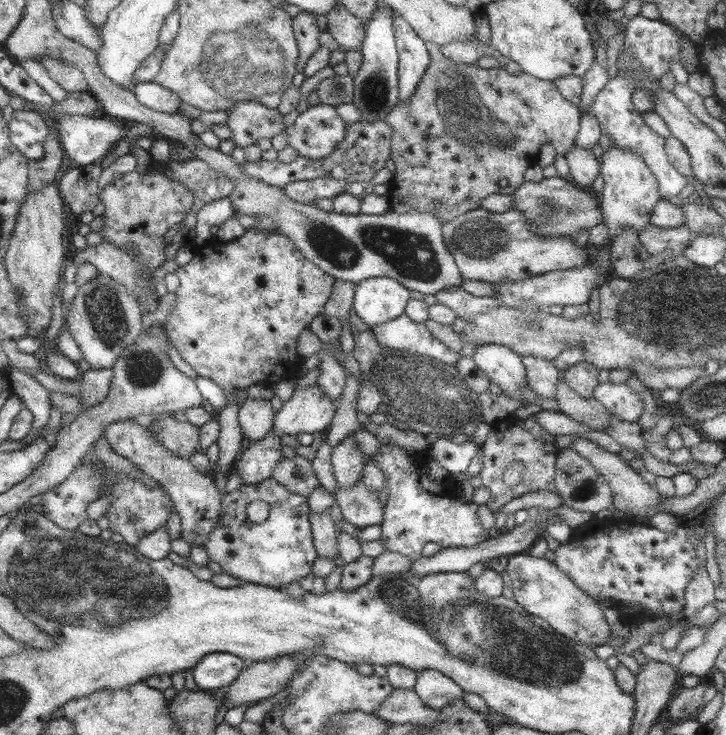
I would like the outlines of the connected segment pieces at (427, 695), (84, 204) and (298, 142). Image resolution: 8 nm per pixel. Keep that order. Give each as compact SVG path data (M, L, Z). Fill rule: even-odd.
M433 669L417 671L415 673L415 682L412 689L416 692L416 695L428 708L435 710L439 710L453 699L462 698L462 694L464 693L463 688L450 679L448 675L441 674L439 671Z
M100 163L69 169L57 184L70 212L79 216L82 211L90 211L97 202L97 178L103 169Z
M317 103L302 110L293 124L285 128L285 140L299 156L321 159L332 154L337 144L343 141L346 125L335 107ZM305 132L311 136L307 138Z

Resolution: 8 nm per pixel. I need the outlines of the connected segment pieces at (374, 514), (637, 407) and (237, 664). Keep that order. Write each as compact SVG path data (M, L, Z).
M359 480L349 488L336 486L334 500L343 521L361 530L381 524L383 504L379 502L377 494L367 490L367 486Z
M597 383L592 397L603 405L608 414L614 414L624 421L637 421L642 412L638 394L631 392L625 383Z
M221 651L201 657L191 674L199 690L211 691L232 684L245 665L244 659Z

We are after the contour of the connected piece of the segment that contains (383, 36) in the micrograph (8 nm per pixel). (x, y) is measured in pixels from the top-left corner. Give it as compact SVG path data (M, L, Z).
M377 5L377 10L369 17L369 22L364 26L365 38L359 48L361 65L351 76L353 86L352 103L359 110L361 123L370 123L389 114L397 102L397 53L395 31L393 30L393 14L391 8Z

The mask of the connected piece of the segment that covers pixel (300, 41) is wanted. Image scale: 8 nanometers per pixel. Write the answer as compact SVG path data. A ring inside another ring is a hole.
M301 12L293 17L293 34L297 34L297 73L302 73L309 56L315 52L318 45L319 27L317 20L311 13Z

